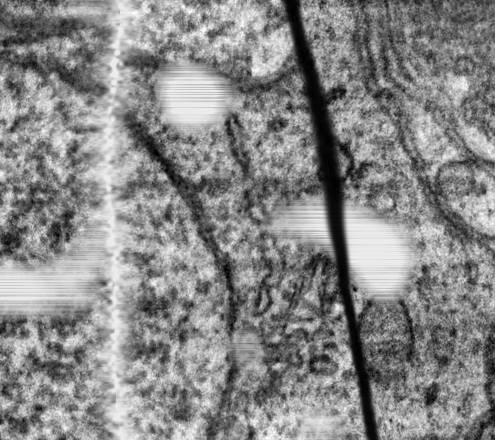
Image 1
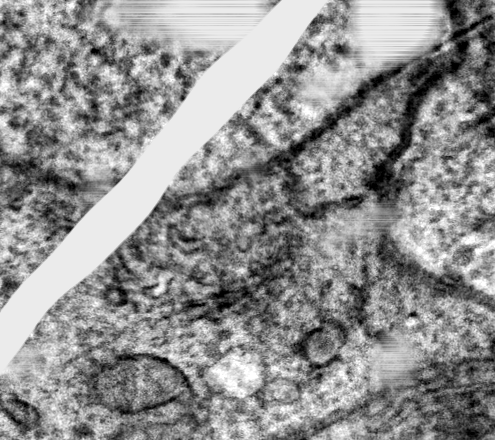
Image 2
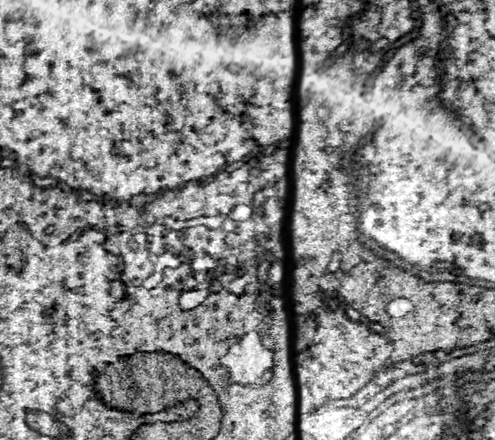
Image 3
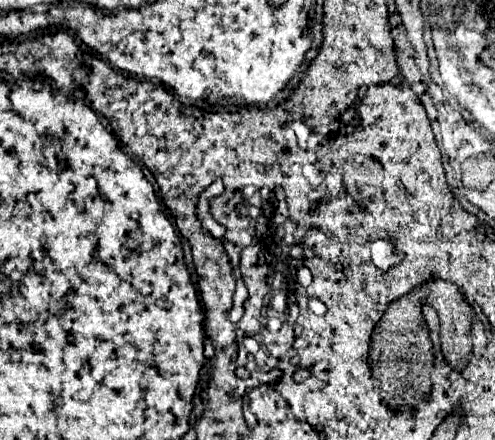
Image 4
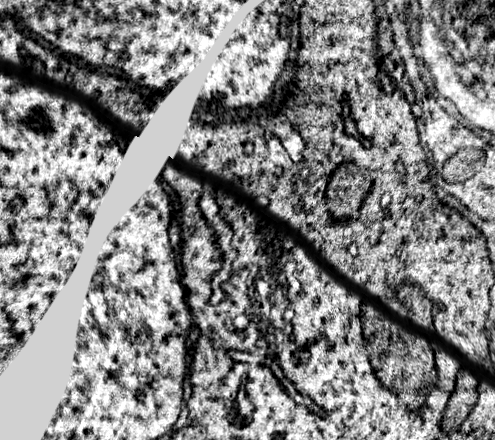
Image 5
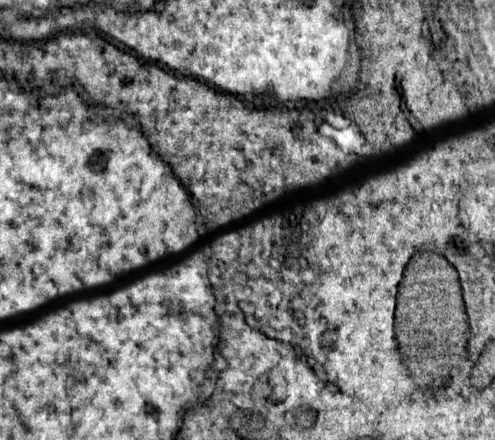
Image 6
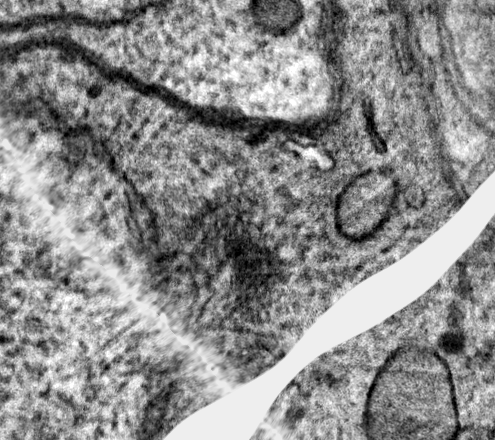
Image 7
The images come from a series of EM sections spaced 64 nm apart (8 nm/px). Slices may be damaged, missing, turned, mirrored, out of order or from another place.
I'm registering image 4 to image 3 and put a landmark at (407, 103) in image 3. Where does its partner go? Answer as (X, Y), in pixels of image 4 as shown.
(139, 34)

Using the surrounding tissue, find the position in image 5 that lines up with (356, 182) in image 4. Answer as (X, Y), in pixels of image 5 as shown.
(339, 189)

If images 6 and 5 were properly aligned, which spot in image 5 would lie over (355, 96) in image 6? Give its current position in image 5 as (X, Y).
(303, 109)

